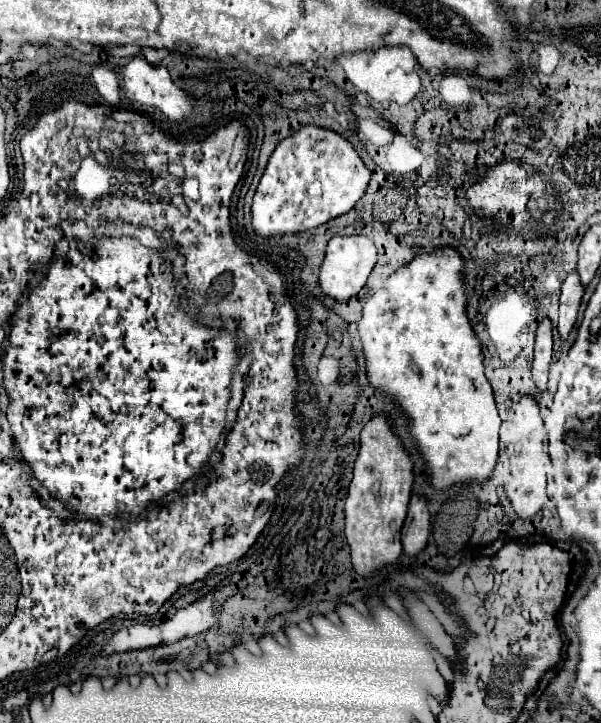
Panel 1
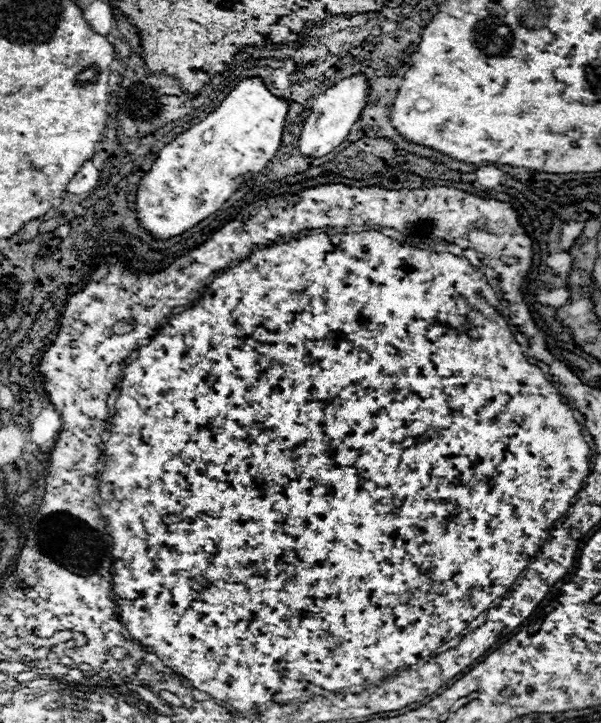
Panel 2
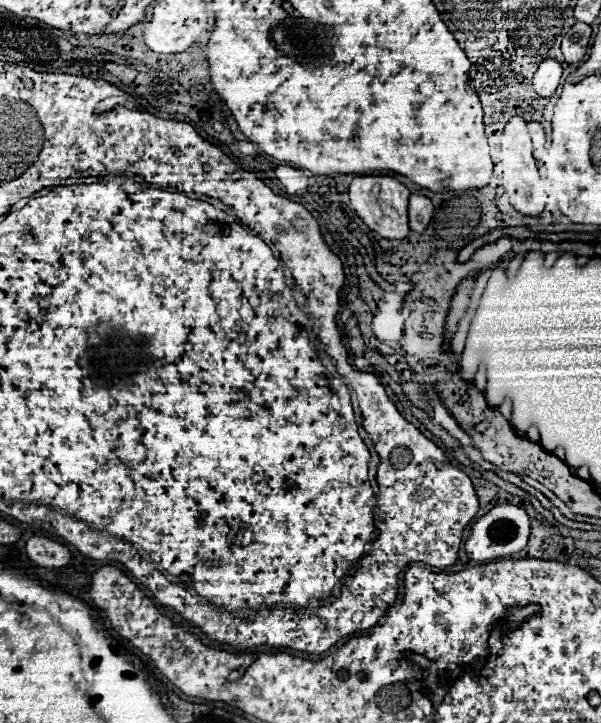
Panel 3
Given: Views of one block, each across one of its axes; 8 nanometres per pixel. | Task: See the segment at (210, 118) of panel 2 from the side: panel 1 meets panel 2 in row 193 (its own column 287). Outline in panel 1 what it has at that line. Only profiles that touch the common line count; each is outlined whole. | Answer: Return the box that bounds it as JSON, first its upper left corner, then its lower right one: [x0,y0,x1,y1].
[252,126,370,238]

